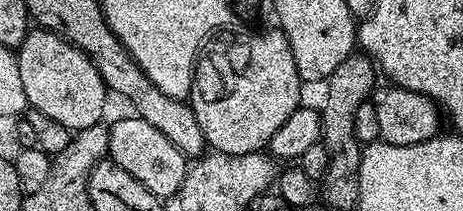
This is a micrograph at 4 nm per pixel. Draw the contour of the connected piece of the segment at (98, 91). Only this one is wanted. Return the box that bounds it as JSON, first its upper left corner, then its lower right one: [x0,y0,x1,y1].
[16,28,110,131]

